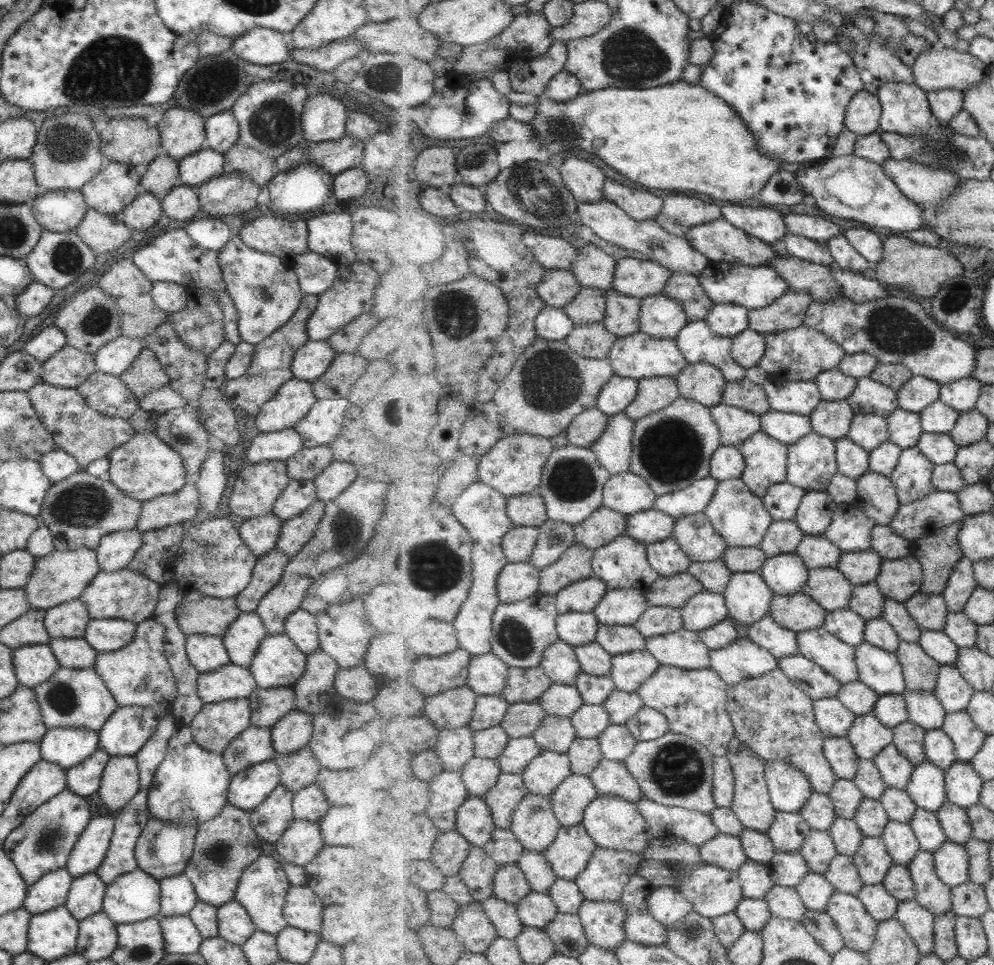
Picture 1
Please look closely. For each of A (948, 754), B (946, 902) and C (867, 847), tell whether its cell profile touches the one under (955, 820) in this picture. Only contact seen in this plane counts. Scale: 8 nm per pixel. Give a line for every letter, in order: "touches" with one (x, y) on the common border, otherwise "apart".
A: apart
B: apart
C: apart

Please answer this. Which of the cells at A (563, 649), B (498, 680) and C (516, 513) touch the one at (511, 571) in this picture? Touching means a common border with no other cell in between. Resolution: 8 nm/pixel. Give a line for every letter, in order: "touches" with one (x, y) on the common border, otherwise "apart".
A: apart
B: apart
C: apart

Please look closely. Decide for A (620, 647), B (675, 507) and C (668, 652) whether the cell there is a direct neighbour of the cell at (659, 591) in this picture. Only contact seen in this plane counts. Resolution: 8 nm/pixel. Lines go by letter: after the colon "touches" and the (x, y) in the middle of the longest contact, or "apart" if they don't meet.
A: apart
B: apart
C: apart

